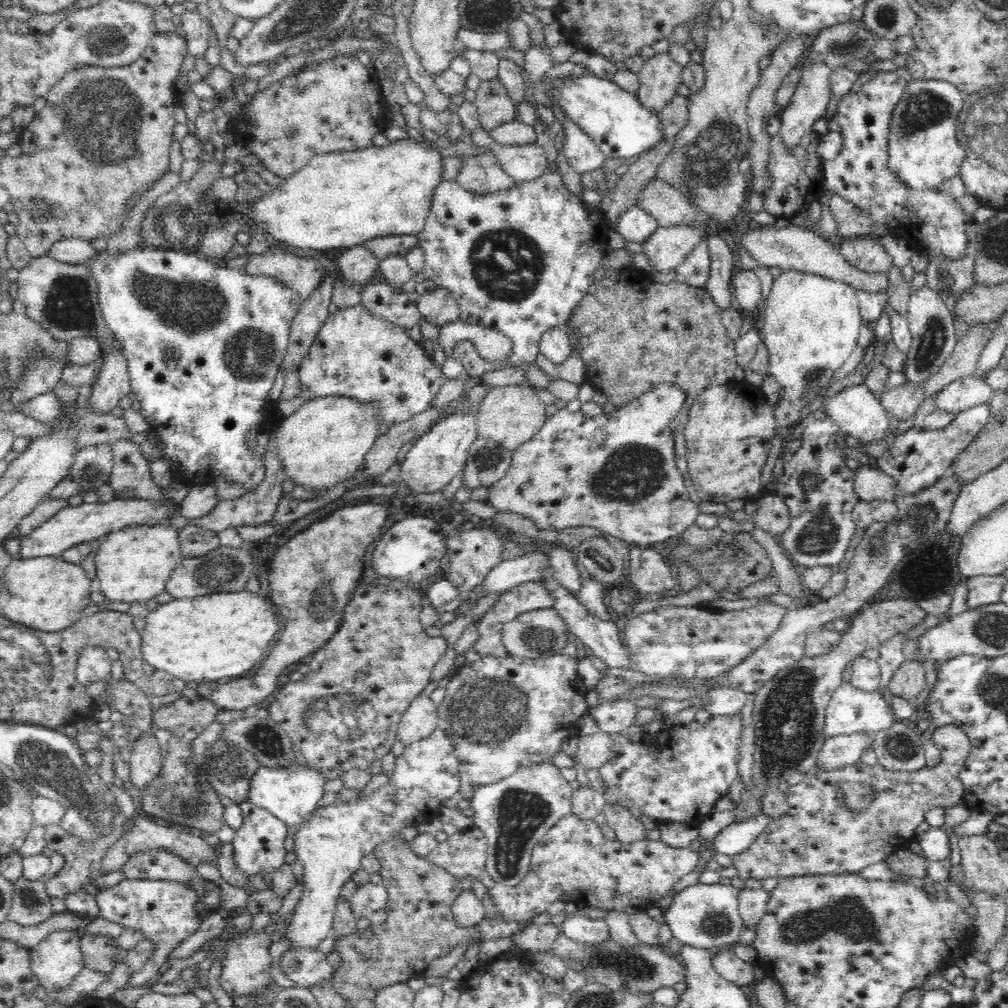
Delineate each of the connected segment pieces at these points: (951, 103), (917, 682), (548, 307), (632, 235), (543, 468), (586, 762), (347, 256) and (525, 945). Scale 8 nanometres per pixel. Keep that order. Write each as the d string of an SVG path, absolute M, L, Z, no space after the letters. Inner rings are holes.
M946 80L909 82L894 110L890 132L890 165L913 188L934 188L942 181L958 175L967 148L962 145L958 131L965 106L964 94L958 86Z
M906 660L894 670L886 687L889 692L914 699L924 688L925 681L924 663L920 660Z
M550 168L534 181L484 195L465 190L455 179L442 179L432 190L430 203L424 230L416 235L425 256L425 278L454 294L460 305L459 316L464 321L502 332L512 344L510 354L502 360L483 357L471 340L456 342L449 356L460 360L464 372L475 377L487 370L533 363L539 354L537 344L542 332L563 326L594 280L607 248L610 222L598 208L589 208L581 197L570 193L558 172Z
M636 205L622 214L615 229L625 242L643 244L658 227L658 219L650 211Z
M671 384L660 385L650 392L642 394L626 405L620 407L620 412L616 416L598 416L598 418L586 418L582 411L570 412L566 408L558 410L555 414L547 417L542 428L529 440L524 442L520 447L513 451L511 463L506 474L498 479L492 486L489 486L487 501L494 507L495 512L516 512L524 518L528 518L538 531L552 530L562 532L566 528L583 527L586 530L590 528L600 529L605 536L621 540L622 542L636 542L641 547L650 544L656 544L663 547L666 543L676 537L683 537L686 528L692 526L696 521L698 506L693 502L684 486L682 474L676 467L676 454L674 453L674 436L670 430L667 430L667 420L681 407L683 403L683 394Z
M604 732L578 735L578 747L575 752L576 762L589 768L602 768L610 754L611 735Z
M367 244L346 249L338 259L342 279L361 287L374 276L380 257Z
M556 922L546 924L534 924L512 935L511 938L518 944L523 954L529 954L536 950L551 948L560 936L561 925Z

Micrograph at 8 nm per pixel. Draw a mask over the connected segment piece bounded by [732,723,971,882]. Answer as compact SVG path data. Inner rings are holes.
M944 723L933 730L931 739L941 751L941 763L938 766L920 767L918 770L890 770L878 762L866 764L858 761L806 772L798 784L785 791L787 814L771 819L744 852L732 857L732 863L738 870L737 876L743 881L754 878L760 882L774 877L859 873L866 866L882 860L892 849L905 848L906 844L914 840L916 827L925 821L926 814L932 808L944 809L968 803L959 777L959 770L971 749L967 732L956 723Z

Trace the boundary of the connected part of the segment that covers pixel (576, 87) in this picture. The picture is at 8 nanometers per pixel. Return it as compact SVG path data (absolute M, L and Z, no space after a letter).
M583 74L577 76L577 80L573 82L556 80L550 87L570 119L607 157L633 161L648 150L656 148L660 142L668 140L661 116L653 108L645 106L636 94L630 93L614 81Z

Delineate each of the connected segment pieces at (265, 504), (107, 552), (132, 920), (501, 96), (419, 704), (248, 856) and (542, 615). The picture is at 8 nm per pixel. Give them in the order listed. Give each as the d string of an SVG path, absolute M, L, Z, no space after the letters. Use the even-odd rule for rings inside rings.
M267 450L263 463L265 465L265 477L245 495L233 500L218 502L212 509L212 512L200 520L200 527L218 533L230 527L254 526L254 524L269 523L274 518L274 514L278 510L278 502L281 496L283 496L281 485L285 480L285 476L281 471L281 466L277 462L273 450Z
M125 527L99 539L94 554L96 589L106 601L134 602L149 600L165 592L169 578L182 562L178 529L175 527Z
M127 878L100 892L96 900L102 909L102 918L122 926L138 927L144 931L144 936L156 941L154 956L146 962L144 968L133 972L120 990L141 987L166 962L164 955L200 924L199 918L193 914L198 896L178 880Z
M499 78L482 81L475 92L476 98L473 102L478 110L478 121L488 131L518 117L515 100L509 96Z
M428 684L410 701L402 713L397 738L404 739L406 744L430 734L437 724L437 706L430 694L439 684Z
M249 798L239 806L244 812L244 824L242 824L242 828L236 830L236 836L232 842L234 860L238 864L238 868L247 874L272 874L284 864L284 856L287 853L284 844L286 844L290 826L268 808L251 802Z
M553 607L520 614L516 620L501 627L500 638L508 655L530 659L548 658L562 652L567 641L566 628L564 619Z

